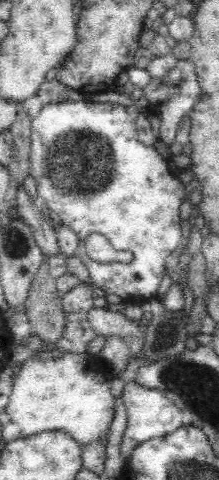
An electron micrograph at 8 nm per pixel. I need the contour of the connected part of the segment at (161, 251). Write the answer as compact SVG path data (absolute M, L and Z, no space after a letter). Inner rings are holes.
M84 99L78 100L56 100L42 105L40 111L31 119L30 127L30 148L29 148L29 174L30 178L36 182L37 196L46 201L50 212L54 212L58 216L58 220L62 224L70 226L77 232L79 240L78 250L75 256L80 258L84 266L88 269L88 282L93 288L103 289L108 294L114 294L124 302L136 301L140 302L147 300L152 296L156 296L156 292L165 274L164 264L167 256L170 256L182 238L180 223L184 220L184 188L185 185L180 183L173 176L168 166L168 160L164 159L153 146L146 146L137 139L135 120L128 115L126 110L127 105L122 105L120 102L90 102ZM91 232L99 232L104 234L109 239L116 252L124 252L130 250L133 254L131 262L120 262L120 260L110 260L110 262L98 262L93 260L86 252L86 244L84 240Z

